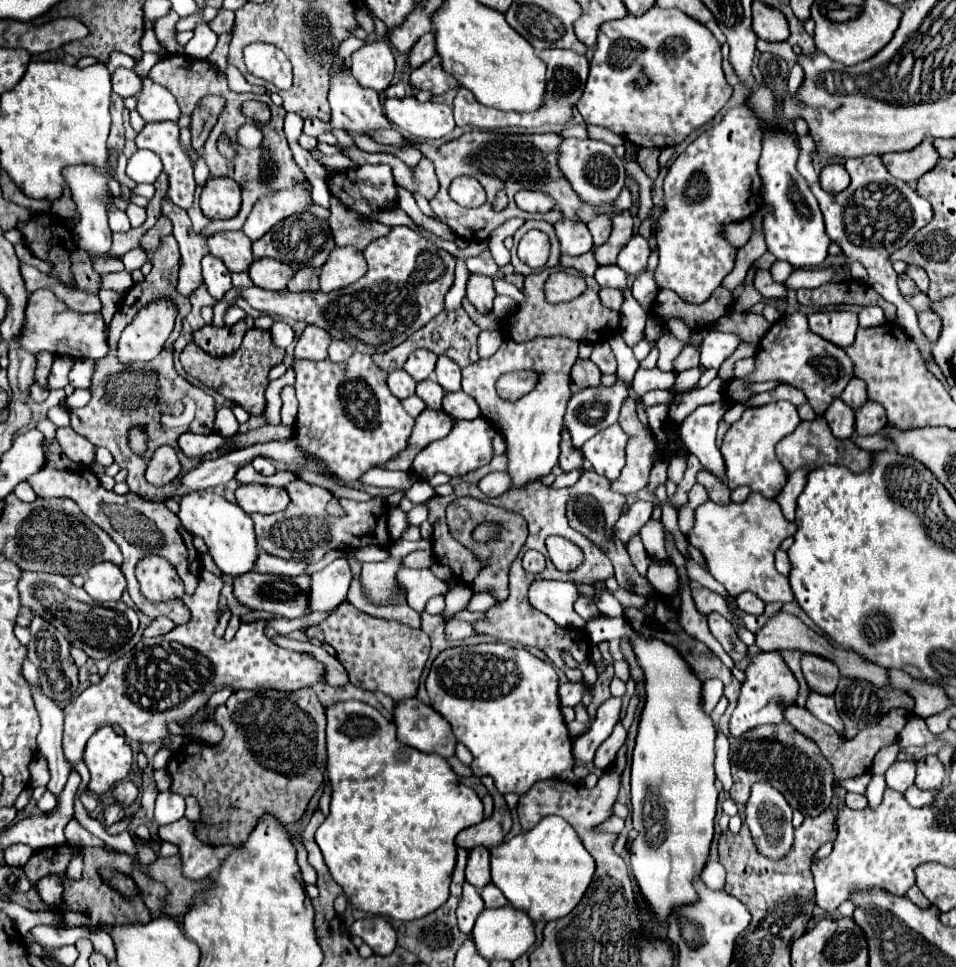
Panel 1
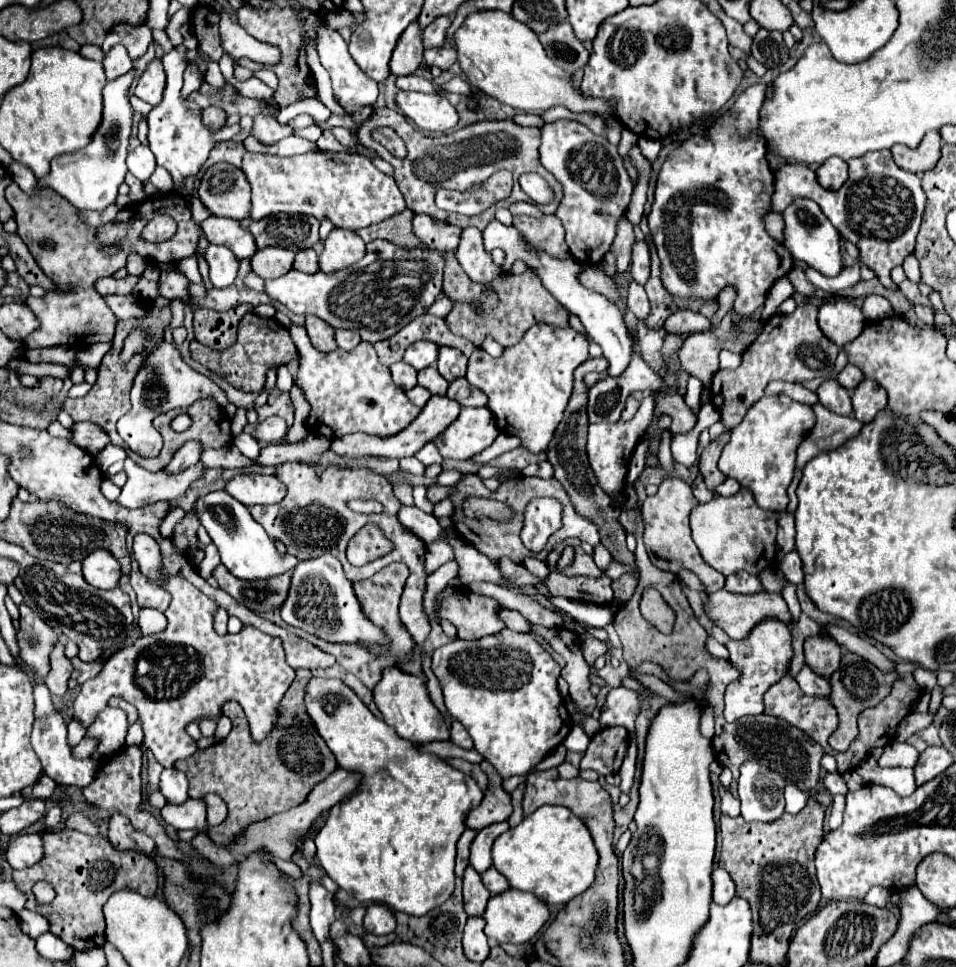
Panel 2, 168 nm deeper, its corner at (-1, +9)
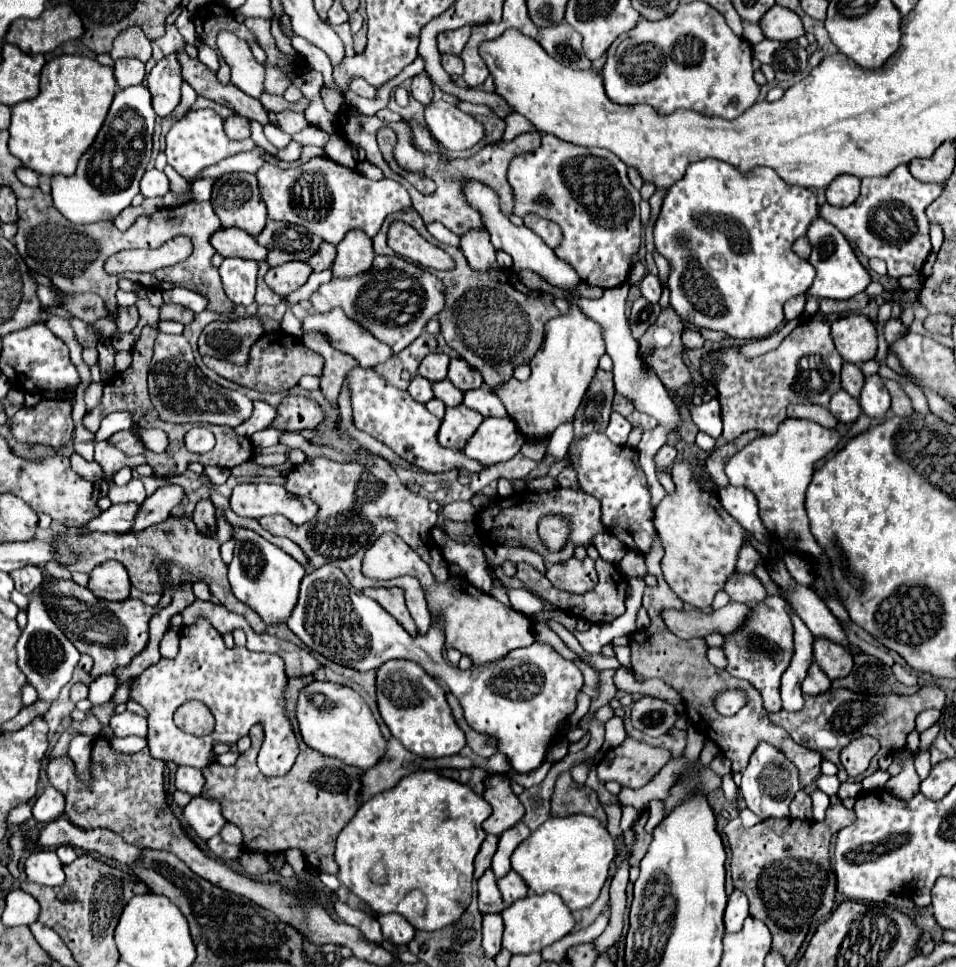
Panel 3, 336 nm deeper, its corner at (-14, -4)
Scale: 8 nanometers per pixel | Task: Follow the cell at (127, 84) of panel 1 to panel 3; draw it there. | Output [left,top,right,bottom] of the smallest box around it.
[115,58,145,88]

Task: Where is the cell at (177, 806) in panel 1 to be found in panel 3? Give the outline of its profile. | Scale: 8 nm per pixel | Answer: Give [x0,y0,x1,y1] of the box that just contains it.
[175,768,203,798]

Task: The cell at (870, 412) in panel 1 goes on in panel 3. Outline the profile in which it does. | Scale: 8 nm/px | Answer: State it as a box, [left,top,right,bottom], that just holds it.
[859,374,891,420]

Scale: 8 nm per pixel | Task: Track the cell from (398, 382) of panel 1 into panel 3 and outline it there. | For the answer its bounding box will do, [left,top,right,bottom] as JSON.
[407,376,433,404]

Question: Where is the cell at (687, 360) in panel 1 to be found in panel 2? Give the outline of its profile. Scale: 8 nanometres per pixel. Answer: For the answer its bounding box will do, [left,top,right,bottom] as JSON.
[680,331,757,383]

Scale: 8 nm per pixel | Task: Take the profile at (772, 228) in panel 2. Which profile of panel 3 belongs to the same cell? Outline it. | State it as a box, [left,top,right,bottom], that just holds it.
[793,236,811,258]

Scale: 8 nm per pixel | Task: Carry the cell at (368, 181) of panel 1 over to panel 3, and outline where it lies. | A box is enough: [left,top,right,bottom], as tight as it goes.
[257,158,411,246]

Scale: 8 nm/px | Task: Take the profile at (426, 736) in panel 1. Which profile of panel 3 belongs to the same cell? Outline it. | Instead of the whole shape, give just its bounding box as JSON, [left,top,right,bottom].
[377,660,465,758]

